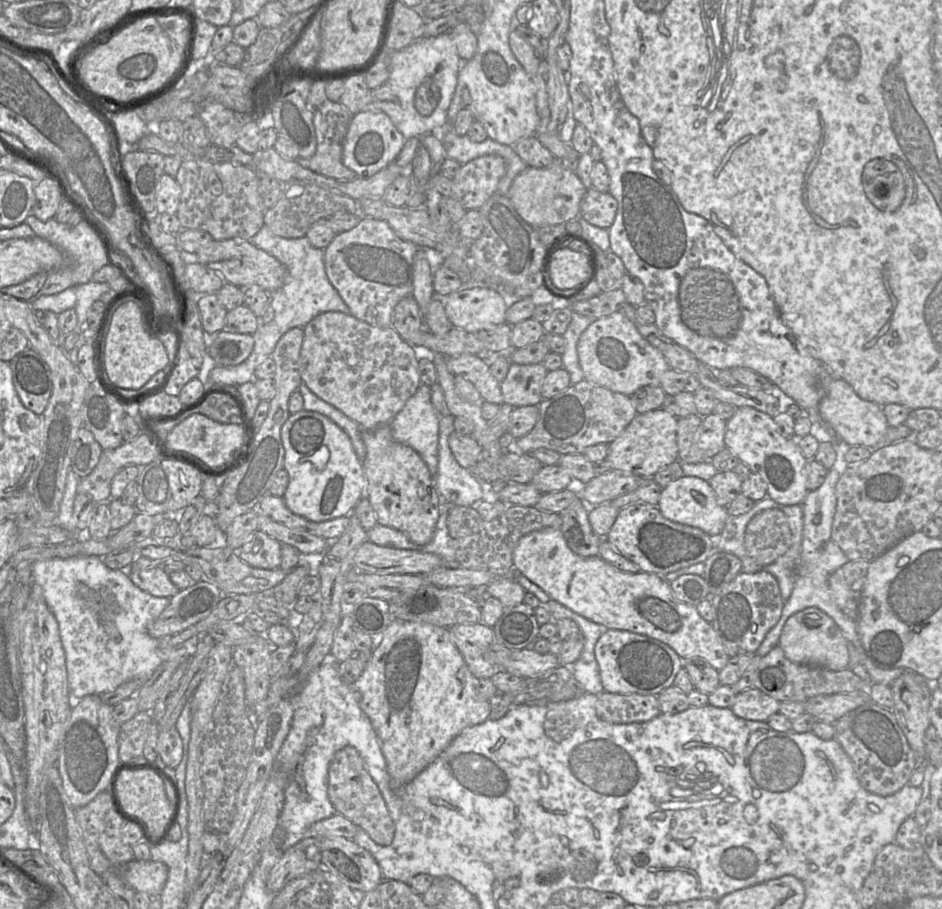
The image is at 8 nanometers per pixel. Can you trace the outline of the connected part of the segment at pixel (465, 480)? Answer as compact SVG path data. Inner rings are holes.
M448 414L440 416L439 419L439 439L438 439L438 472L435 478L435 487L440 496L451 505L474 507L481 500L486 498L488 488L478 480L471 472L463 468L455 459L449 444L449 436L454 430L454 416Z

